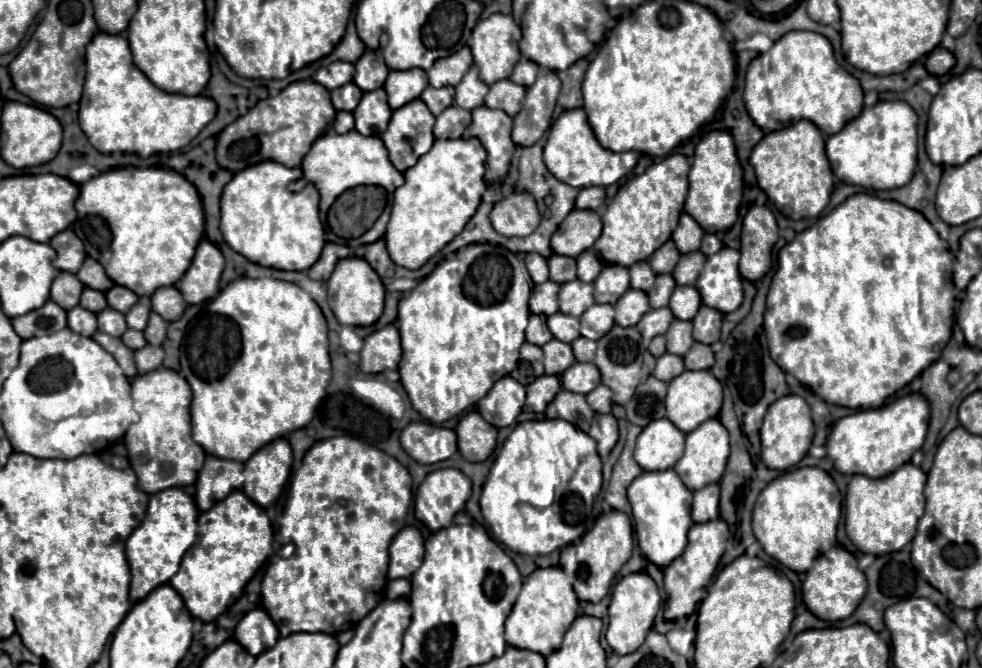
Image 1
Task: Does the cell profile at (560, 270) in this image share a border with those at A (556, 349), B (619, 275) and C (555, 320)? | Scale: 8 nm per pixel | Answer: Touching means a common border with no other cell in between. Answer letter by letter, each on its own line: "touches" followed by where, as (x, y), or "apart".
A: apart
B: apart
C: apart

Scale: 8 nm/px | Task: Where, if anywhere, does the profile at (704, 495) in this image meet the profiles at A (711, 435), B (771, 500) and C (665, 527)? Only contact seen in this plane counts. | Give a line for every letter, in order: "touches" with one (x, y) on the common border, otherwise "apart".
A: touches (705, 485)
B: apart
C: touches (690, 507)

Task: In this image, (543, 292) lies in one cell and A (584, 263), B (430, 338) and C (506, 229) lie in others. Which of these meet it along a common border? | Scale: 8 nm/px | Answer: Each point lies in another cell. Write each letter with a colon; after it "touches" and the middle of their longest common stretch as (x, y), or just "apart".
A: apart
B: touches (529, 299)
C: apart

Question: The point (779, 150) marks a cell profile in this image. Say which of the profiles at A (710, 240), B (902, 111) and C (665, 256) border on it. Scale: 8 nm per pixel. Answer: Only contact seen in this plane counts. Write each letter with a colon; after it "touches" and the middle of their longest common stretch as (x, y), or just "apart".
A: apart
B: touches (828, 160)
C: apart

